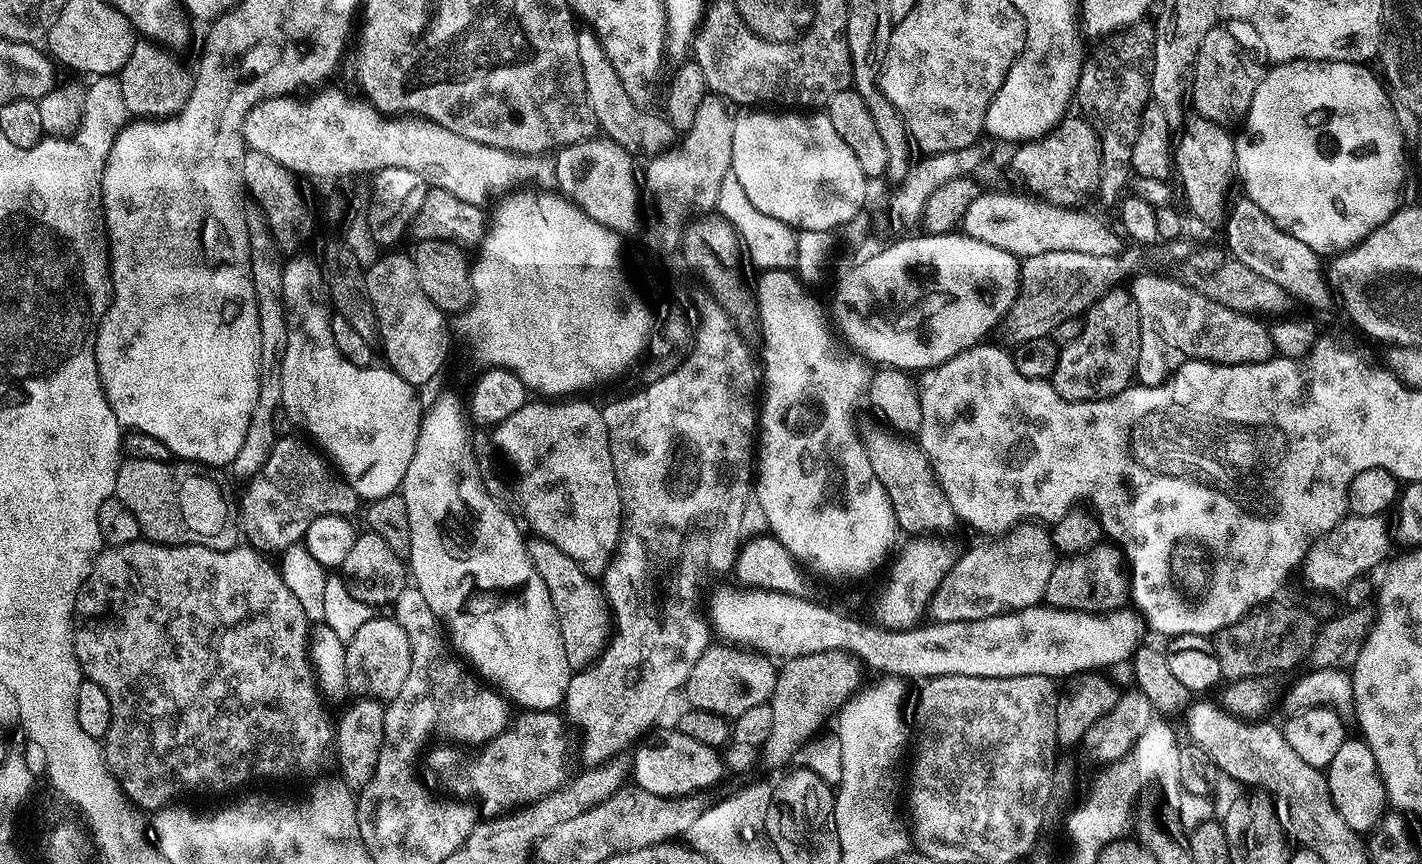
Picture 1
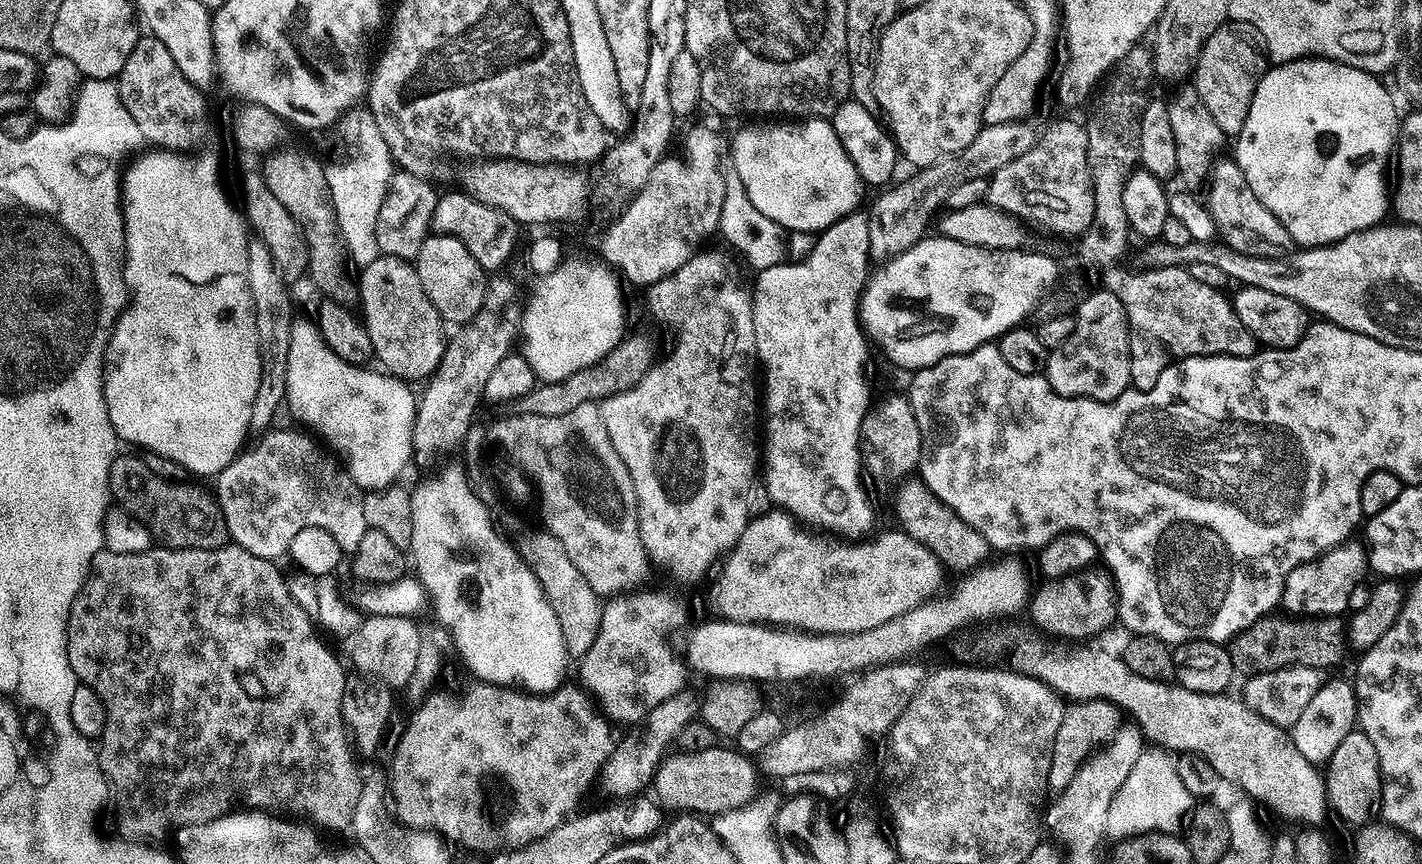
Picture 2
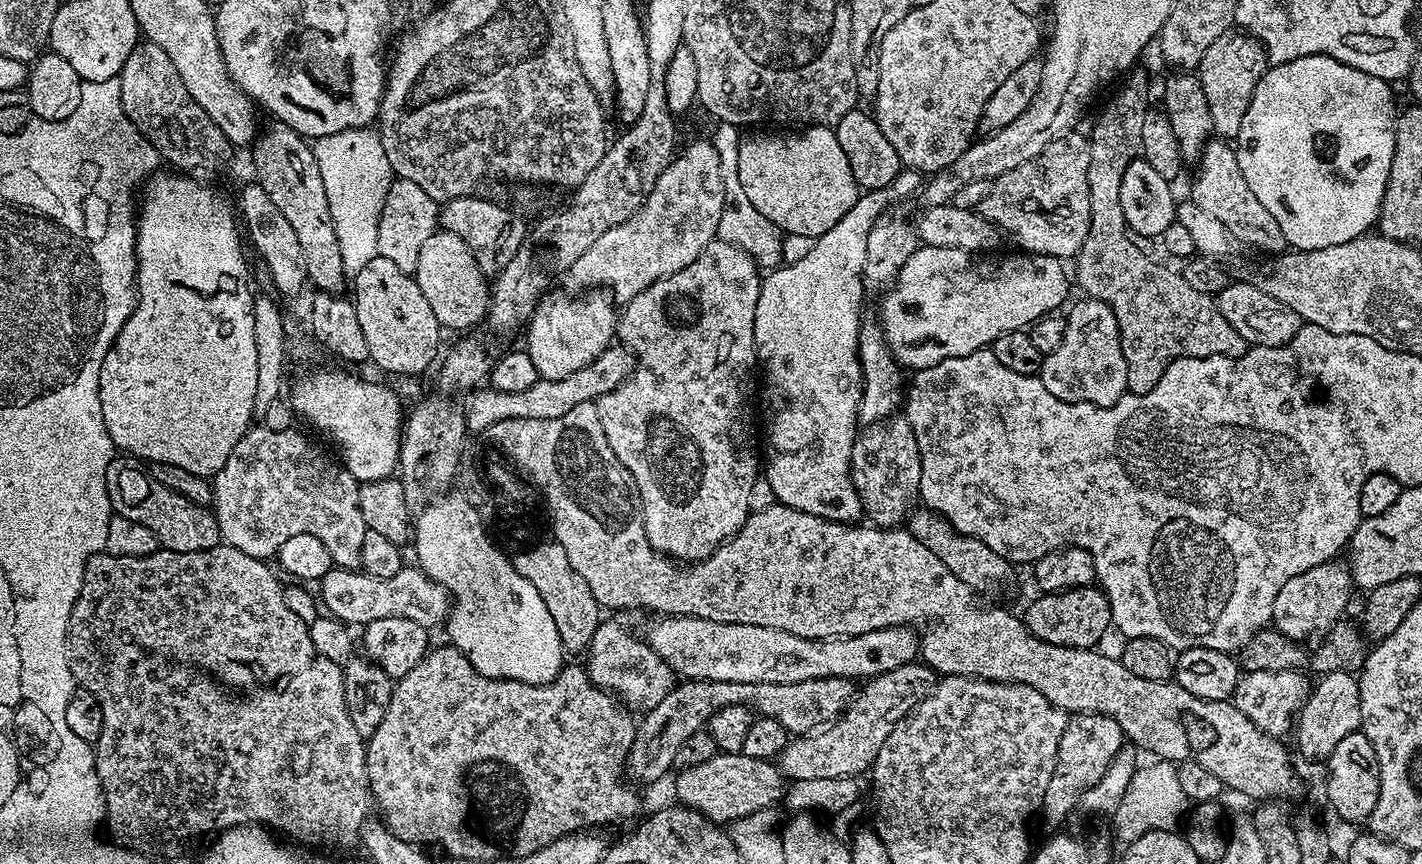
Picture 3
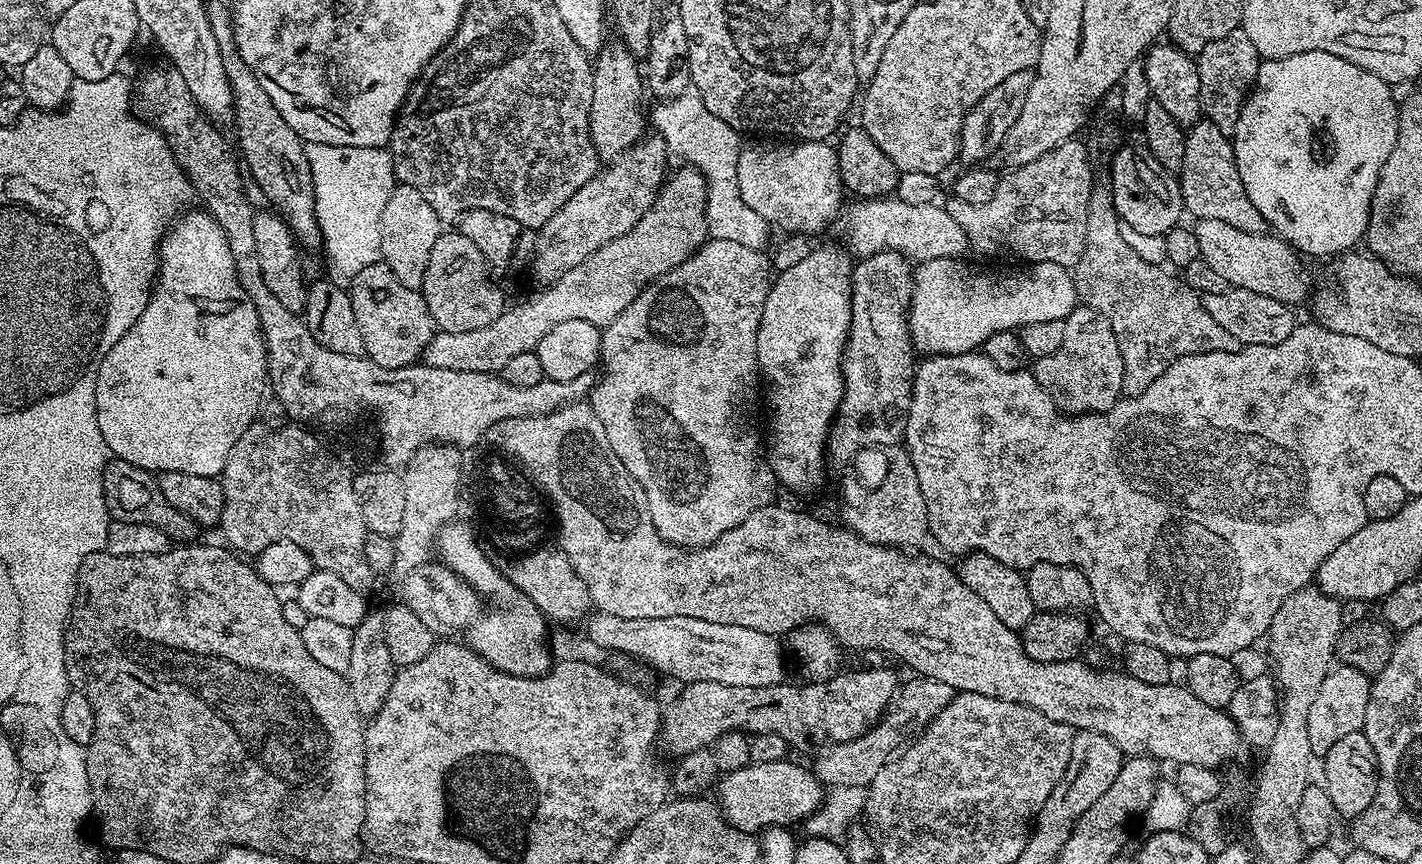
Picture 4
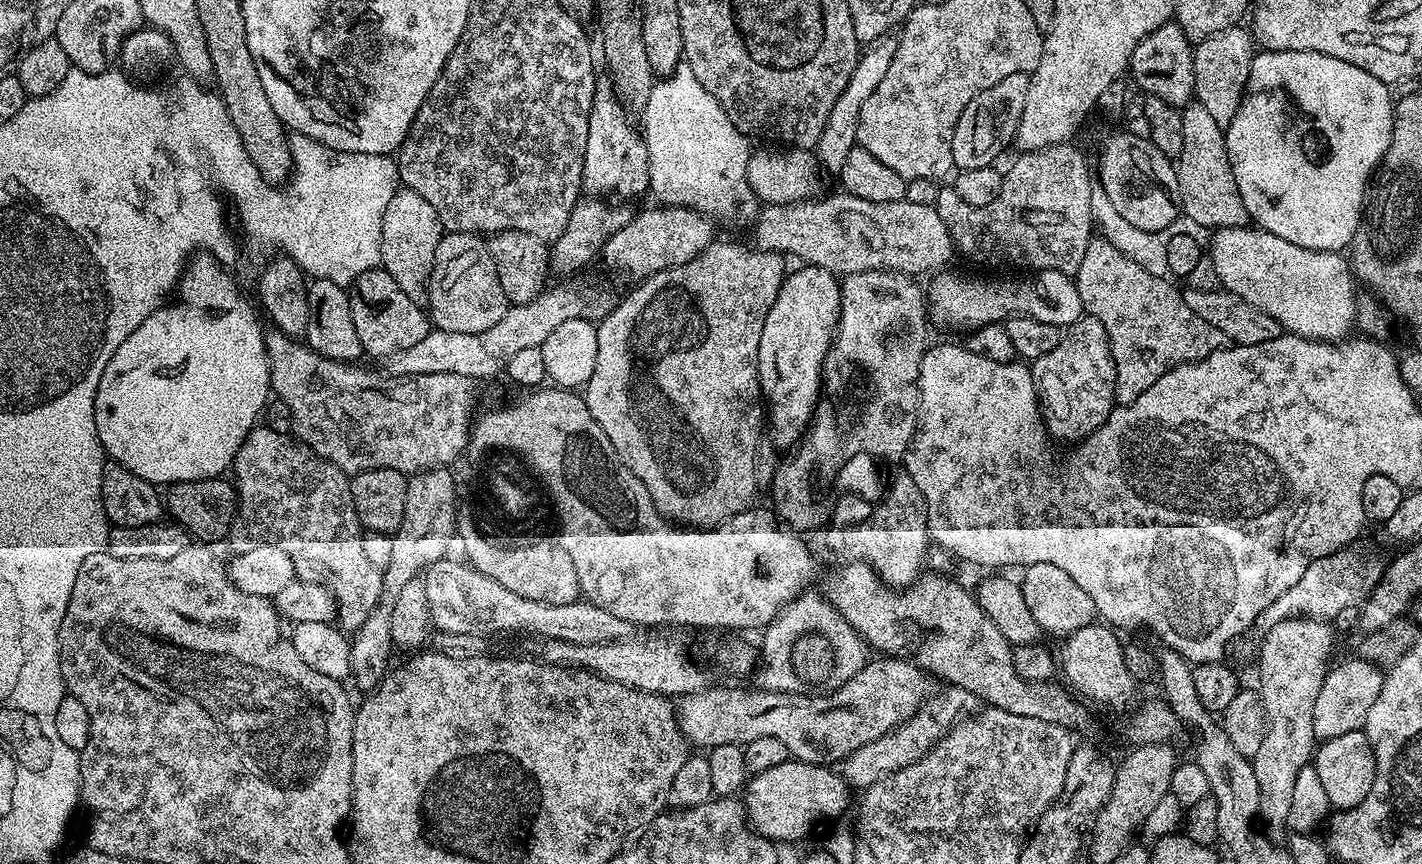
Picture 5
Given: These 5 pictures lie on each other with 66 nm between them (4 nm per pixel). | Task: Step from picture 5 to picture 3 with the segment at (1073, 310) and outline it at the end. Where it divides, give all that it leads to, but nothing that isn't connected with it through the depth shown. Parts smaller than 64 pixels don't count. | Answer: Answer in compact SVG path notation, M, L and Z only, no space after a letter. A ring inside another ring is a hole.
M927 246L917 247L914 254L910 254L910 258L906 258L906 262L900 268L900 274L895 281L894 286L889 287L883 293L884 297L880 300L880 321L878 327L884 334L884 340L892 350L892 355L900 361L905 369L919 370L929 368L938 362L942 362L946 358L962 358L966 354L974 354L980 348L988 348L1002 334L1007 332L1019 332L1027 329L1036 323L1042 316L1055 313L1056 308L1068 296L1068 280L1070 284L1070 276L1064 273L1064 268L1059 259L1054 256L1033 256L1031 254L1019 254L1020 256L1004 256L997 264L987 264L986 261L980 260L979 255L963 252L960 248L930 248Z

